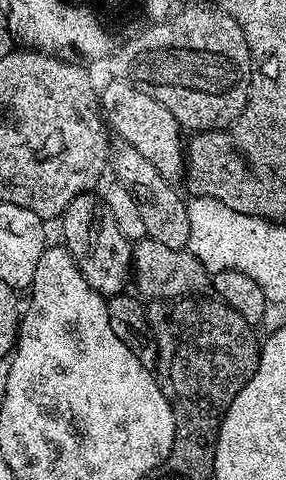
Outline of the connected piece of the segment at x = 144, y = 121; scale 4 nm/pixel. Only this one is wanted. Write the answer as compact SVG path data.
M119 80L110 82L100 90L100 110L108 123L109 129L122 137L125 145L136 148L148 164L152 164L171 184L178 184L184 178L184 135L183 127L178 125L176 116L160 104L160 100L152 100L140 88L136 88L131 82Z

